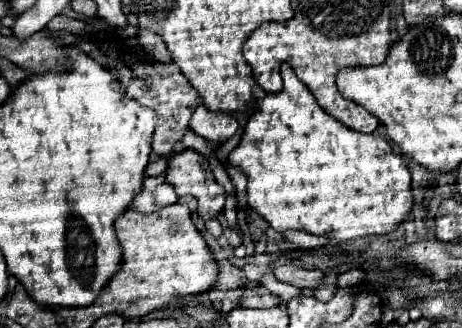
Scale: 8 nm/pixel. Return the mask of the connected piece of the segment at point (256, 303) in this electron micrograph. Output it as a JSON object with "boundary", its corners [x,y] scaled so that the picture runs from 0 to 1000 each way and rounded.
{"boundary":[[[571,872],[537,878],[537,884],[528,884],[528,902],[519,909],[524,939],[589,939],[602,927],[606,927],[606,909],[584,896],[584,884]]]}

